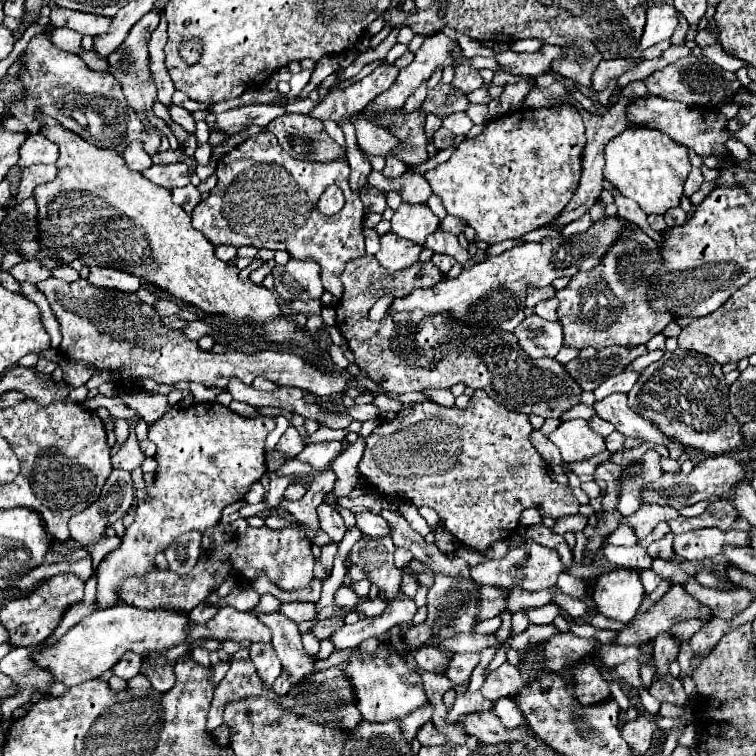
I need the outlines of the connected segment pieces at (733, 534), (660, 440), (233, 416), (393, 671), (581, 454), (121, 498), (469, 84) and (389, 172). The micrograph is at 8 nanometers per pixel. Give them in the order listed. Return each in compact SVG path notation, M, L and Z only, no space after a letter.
M704 528L704 530L692 530L692 532L686 532L686 534L678 534L674 538L674 552L680 558L690 560L690 562L710 560L710 564L706 564L706 566L712 572L716 572L722 582L728 580L728 568L732 566L732 562L724 554L724 546L734 546L734 548L750 546L750 534L748 532L742 532L742 530L728 530L728 532L724 532L724 530L718 530L718 528Z
M610 394L604 400L598 400L594 404L596 416L612 422L616 426L616 430L624 436L644 436L646 442L654 442L654 444L662 444L668 446L668 436L656 432L656 428L652 428L652 424L648 424L648 420L642 420L642 416L638 416L636 412L632 412L626 404L626 394Z
M204 402L204 404L192 404L190 408L182 408L182 410L170 410L148 428L148 440L156 444L154 460L158 468L154 472L154 482L146 484L148 500L136 500L136 520L132 522L132 526L126 528L122 544L116 550L112 550L96 570L98 608L110 608L118 604L120 600L116 600L114 588L122 584L124 576L144 576L148 568L154 568L156 554L164 552L164 548L176 536L190 530L204 532L206 528L220 522L222 510L228 504L244 500L244 494L250 490L250 486L258 482L268 470L264 440L274 430L274 426L276 422L268 416L244 418L218 402Z
M380 646L372 654L356 650L348 658L348 666L344 668L342 676L350 680L356 708L360 710L360 716L368 722L402 720L402 716L412 714L416 708L420 708L426 702L420 676L406 666L406 660L402 660L398 654L388 652L386 646Z
M582 418L562 420L560 426L548 434L548 440L560 448L566 462L580 462L606 450L604 438Z
M114 468L102 486L100 498L80 514L72 516L68 524L72 538L82 546L98 542L104 536L104 528L122 518L130 510L132 502L134 482L130 472Z
M458 64L458 66L456 66L456 76L454 76L454 82L452 82L456 88L464 90L466 94L470 94L470 92L474 92L476 88L480 88L482 82L484 82L484 80L482 80L482 76L480 76L478 70L470 68L468 64Z
M390 156L388 160L386 160L386 166L384 166L384 170L382 170L382 174L384 174L384 178L398 178L400 174L404 174L406 172L406 166L404 164L400 164L400 160L396 158L396 156Z

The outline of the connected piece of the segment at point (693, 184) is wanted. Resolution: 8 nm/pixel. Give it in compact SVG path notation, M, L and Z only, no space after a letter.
M692 168L690 176L688 176L686 184L684 184L684 194L686 194L686 196L692 196L692 194L700 188L700 184L702 184L702 182L704 182L704 178L702 178L700 168Z

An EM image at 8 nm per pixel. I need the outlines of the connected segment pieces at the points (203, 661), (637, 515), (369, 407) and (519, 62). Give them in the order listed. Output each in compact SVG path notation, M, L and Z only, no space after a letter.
M198 646L198 648L194 648L192 650L192 654L190 654L190 658L196 662L196 664L200 664L200 666L210 666L210 650L208 648L202 648L202 646Z
M650 504L640 508L638 512L634 512L632 516L624 518L624 522L634 530L634 534L638 538L644 538L646 534L650 534L658 522L668 522L672 518L676 518L678 512L672 506L658 506L658 504Z
M362 404L362 406L352 406L348 408L348 414L356 420L370 420L370 418L378 418L378 412L376 412L376 406L374 404Z
M544 44L540 52L536 54L516 54L512 50L506 52L498 52L496 54L496 62L502 70L510 72L510 74L524 74L524 76L538 76L544 74L544 70L550 68L552 60L564 56L564 50L558 46L550 46Z

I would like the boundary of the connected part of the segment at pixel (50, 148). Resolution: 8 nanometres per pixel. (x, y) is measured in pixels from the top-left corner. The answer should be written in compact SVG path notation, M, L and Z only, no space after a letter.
M30 134L20 148L18 166L32 164L54 164L58 160L58 148L44 134Z

